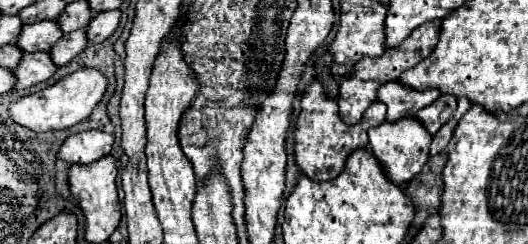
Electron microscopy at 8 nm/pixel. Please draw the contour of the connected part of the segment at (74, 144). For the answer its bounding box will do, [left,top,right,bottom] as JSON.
[58,130,114,164]

